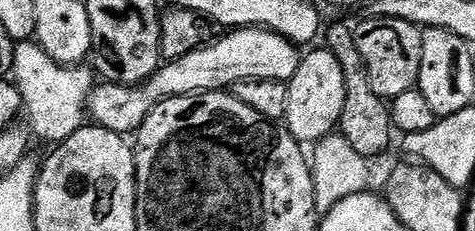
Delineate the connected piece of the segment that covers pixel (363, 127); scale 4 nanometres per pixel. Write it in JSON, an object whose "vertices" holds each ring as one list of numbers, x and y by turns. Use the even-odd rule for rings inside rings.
{"vertices":[[335,23,331,28,326,28,325,37,326,33,326,50,331,51,337,61,341,61,341,69,345,73,345,109,341,109,338,134,343,135,345,141,349,141,349,145,353,145,357,153,361,153,361,157,369,161,374,160,374,155,381,154,390,145,391,135,393,136,388,100,377,97,377,93,373,93,373,85,369,85,363,58,361,53,357,53,354,30,343,23]]}

